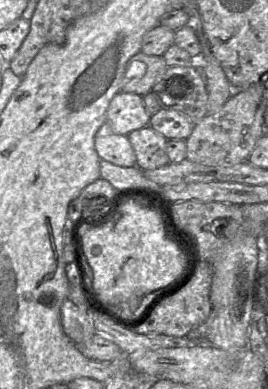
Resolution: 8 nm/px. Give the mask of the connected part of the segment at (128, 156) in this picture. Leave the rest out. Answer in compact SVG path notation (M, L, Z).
M107 122L95 134L94 146L102 160L122 167L136 166L136 155L128 137L114 132Z

